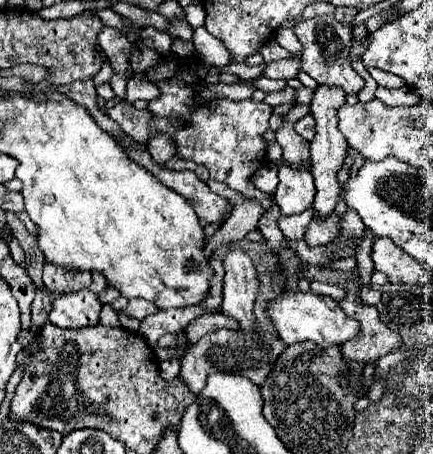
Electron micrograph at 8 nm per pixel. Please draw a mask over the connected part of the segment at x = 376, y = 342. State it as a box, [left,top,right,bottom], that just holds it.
[340,280,402,364]

